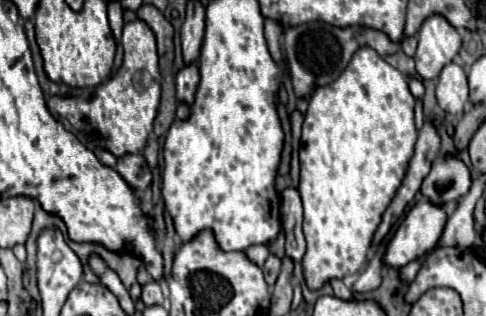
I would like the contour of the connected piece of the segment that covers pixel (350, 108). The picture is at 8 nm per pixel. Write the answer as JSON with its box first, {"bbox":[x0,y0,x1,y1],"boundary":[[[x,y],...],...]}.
{"bbox":[297,47,418,291],"boundary":[[[360,47],[334,83],[314,91],[302,125],[302,139],[298,149],[300,179],[297,188],[303,205],[302,229],[306,237],[302,275],[310,291],[322,289],[332,279],[342,279],[364,269],[372,245],[372,235],[404,179],[408,161],[414,153],[416,137],[418,131],[414,125],[414,97],[408,89],[406,77],[388,65],[370,47]]]}

